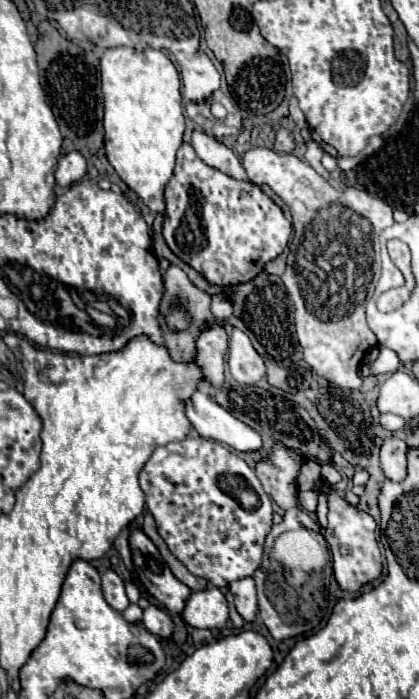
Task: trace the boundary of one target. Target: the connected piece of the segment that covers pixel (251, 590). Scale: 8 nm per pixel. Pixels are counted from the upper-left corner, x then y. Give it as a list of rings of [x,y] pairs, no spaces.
[[[240,579],[230,585],[230,591],[234,595],[236,611],[242,615],[244,621],[256,621],[258,615],[258,603],[256,603],[256,587],[254,579]]]

